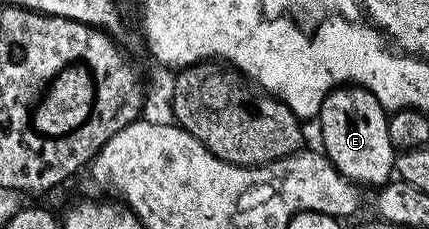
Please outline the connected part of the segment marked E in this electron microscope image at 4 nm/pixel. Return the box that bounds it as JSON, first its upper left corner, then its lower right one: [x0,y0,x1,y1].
[317,84,397,188]

